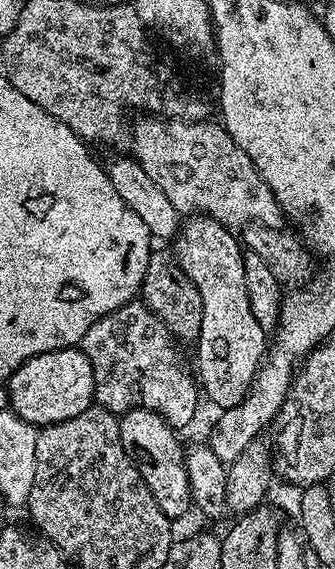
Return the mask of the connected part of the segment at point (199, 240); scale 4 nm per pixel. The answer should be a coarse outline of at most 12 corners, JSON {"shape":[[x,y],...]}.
{"shape":[[191,214],[173,255],[201,290],[201,392],[237,406],[269,352],[244,249]]}

